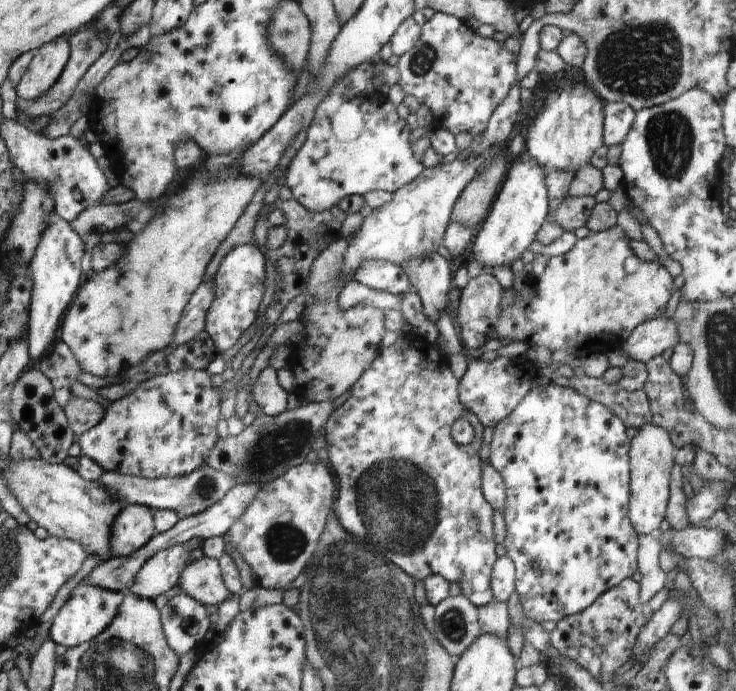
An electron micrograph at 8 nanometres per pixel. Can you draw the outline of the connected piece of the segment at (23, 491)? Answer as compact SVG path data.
M42 458L15 463L12 461L10 468L2 473L29 518L34 520L38 526L42 526L49 535L79 542L87 550L87 557L90 554L96 555L101 561L112 557L111 530L114 528L114 522L118 519L118 514L124 508L122 501L113 495L100 480L88 481L82 478L76 470L68 468L66 464L47 463Z

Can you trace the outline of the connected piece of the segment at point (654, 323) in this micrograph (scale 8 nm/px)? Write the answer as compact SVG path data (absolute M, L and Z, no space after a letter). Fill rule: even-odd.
M666 315L639 324L626 339L621 352L628 358L647 363L651 358L660 356L664 350L678 343L677 324Z

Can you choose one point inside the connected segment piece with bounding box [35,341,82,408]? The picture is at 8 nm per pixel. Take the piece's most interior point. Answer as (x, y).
(61, 367)

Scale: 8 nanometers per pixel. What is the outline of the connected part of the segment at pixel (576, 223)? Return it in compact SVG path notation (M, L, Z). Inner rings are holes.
M566 196L557 202L553 221L556 221L564 231L574 232L587 224L589 214L596 203L594 197Z

